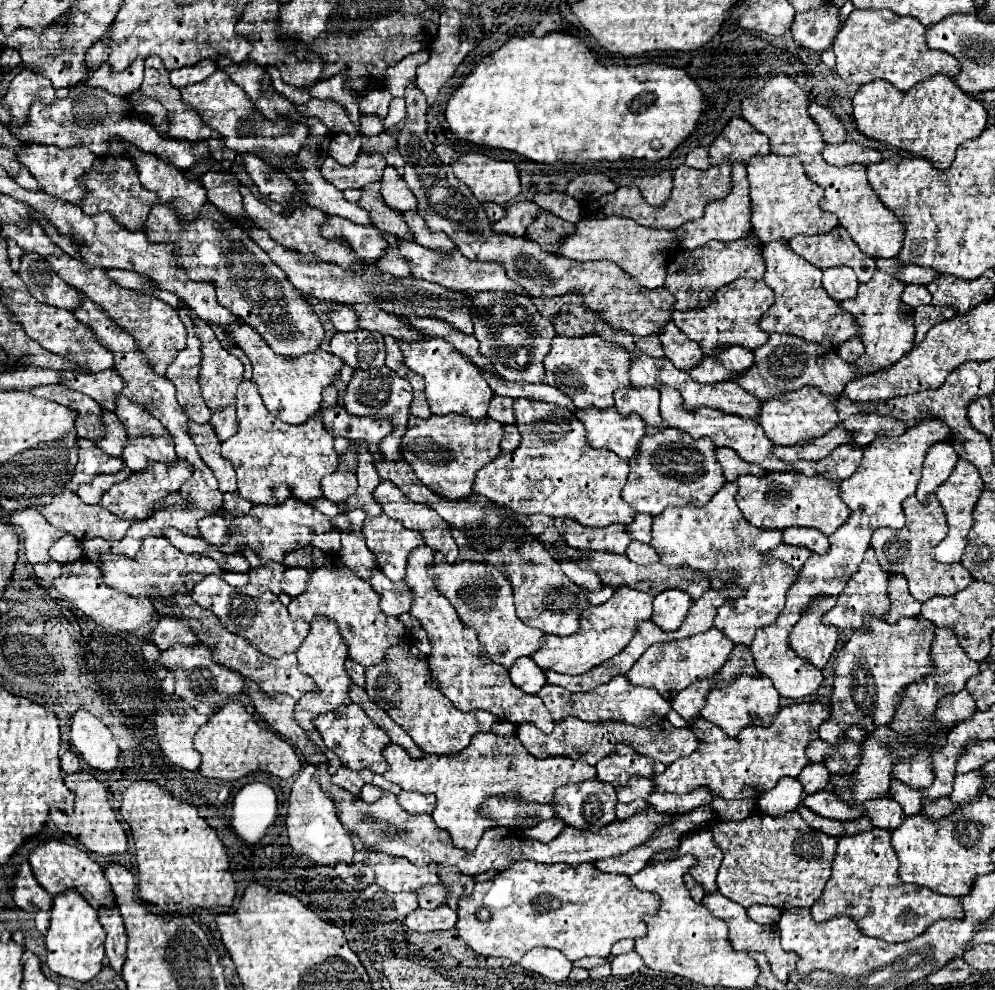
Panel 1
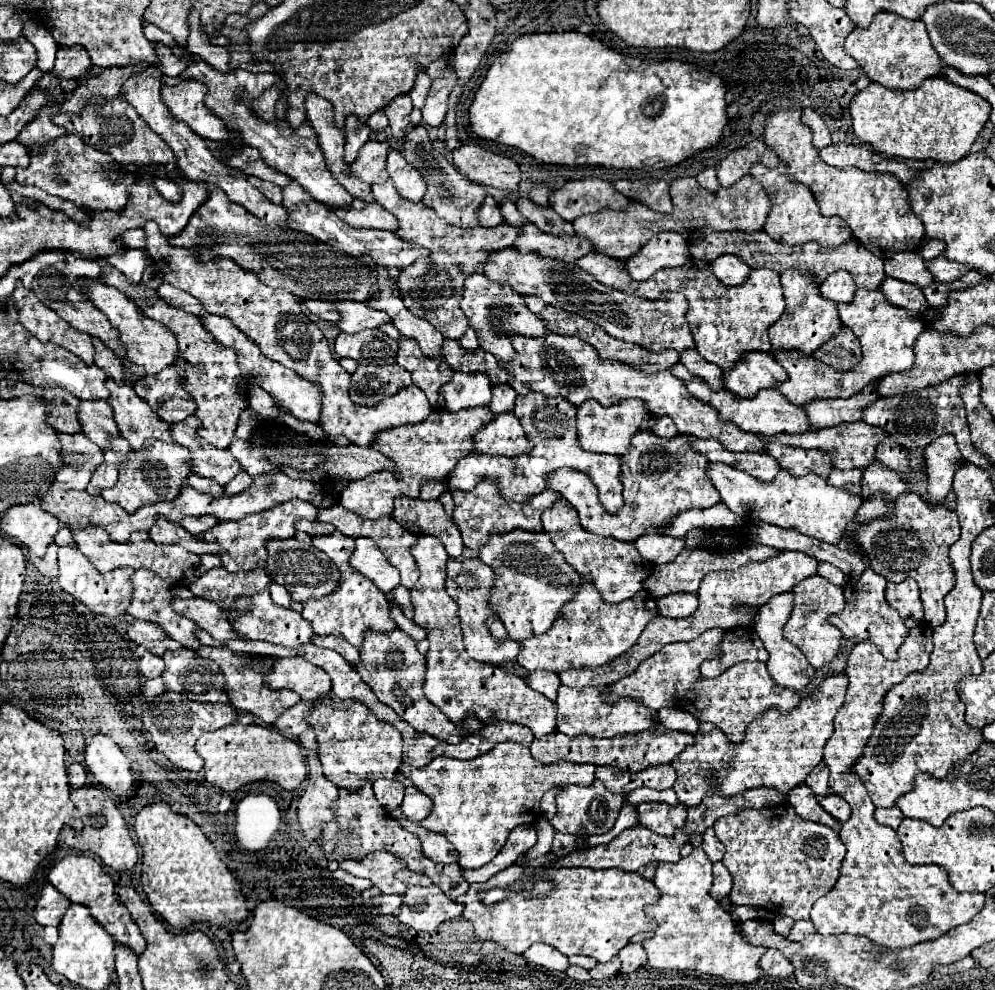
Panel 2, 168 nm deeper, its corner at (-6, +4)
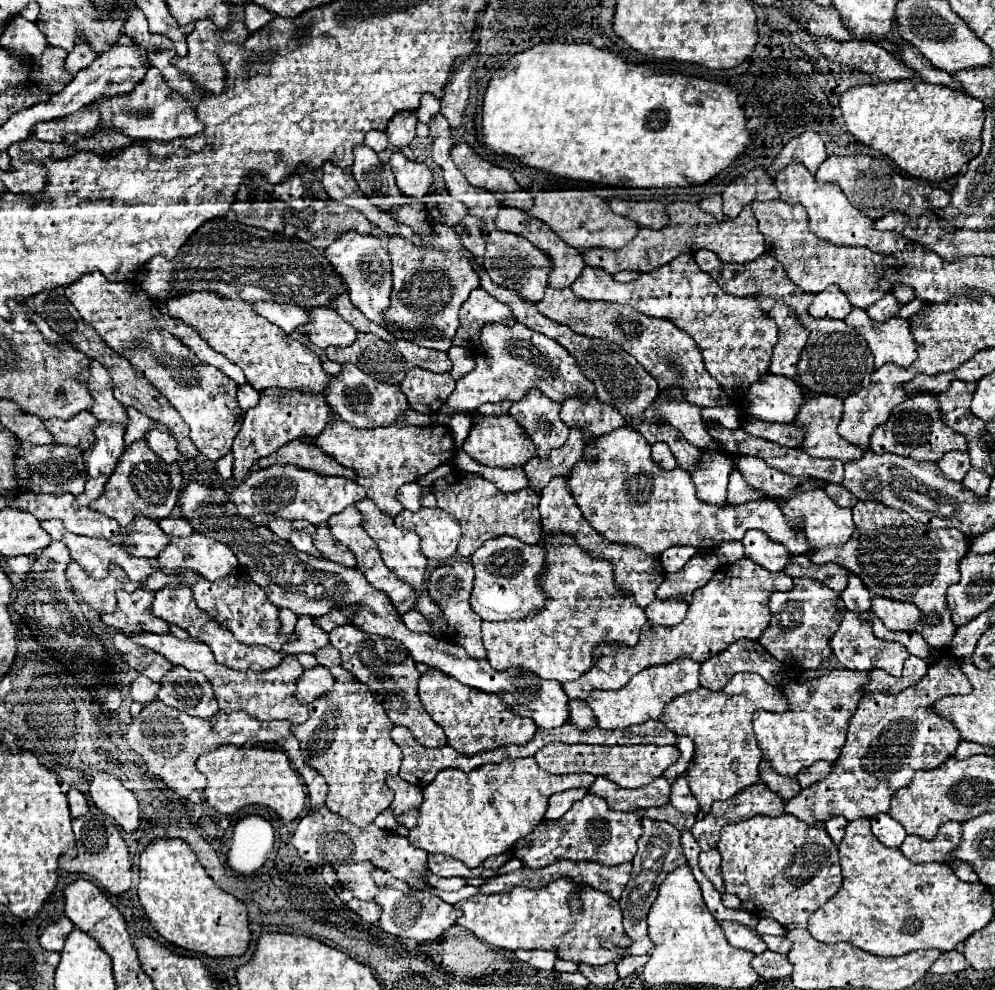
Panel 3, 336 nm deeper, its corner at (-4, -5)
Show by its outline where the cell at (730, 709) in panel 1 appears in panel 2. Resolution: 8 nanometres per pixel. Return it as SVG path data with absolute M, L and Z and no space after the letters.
M741 662L717 678L711 680L699 678L693 690L689 690L687 696L683 698L681 708L691 712L701 722L713 722L719 730L727 734L731 742L741 742L745 736L745 728L749 726L751 720L755 720L767 710L789 714L797 704L799 694L775 684L763 662Z

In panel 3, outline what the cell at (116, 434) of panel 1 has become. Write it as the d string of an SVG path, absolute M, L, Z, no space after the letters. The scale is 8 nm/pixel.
M89 411L77 413L73 419L47 419L43 421L47 431L53 435L53 443L57 445L69 445L77 447L81 451L87 451L93 445L93 427L97 425L97 419Z

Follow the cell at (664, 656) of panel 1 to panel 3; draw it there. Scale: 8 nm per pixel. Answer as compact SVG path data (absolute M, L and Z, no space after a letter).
M677 659L669 665L649 667L631 677L631 681L619 691L593 691L587 697L595 721L601 729L629 727L635 723L645 723L649 719L659 719L661 709L681 693L695 691L699 687L699 663L693 659Z

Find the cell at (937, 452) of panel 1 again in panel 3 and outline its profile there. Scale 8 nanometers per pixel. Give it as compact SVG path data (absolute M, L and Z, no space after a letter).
M949 451L939 459L939 469L943 471L943 475L951 481L963 481L965 473L971 469L969 463L969 453L967 451Z

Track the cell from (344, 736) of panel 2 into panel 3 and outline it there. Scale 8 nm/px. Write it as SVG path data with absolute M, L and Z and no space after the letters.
M333 645L319 649L315 657L319 665L331 671L335 685L325 697L317 697L317 701L309 703L309 719L291 727L293 737L301 743L305 763L317 769L329 787L325 805L333 813L365 829L365 825L371 825L393 801L393 791L387 787L385 779L397 775L401 765L401 749L389 735L395 725L373 699L369 687L343 669L341 655Z

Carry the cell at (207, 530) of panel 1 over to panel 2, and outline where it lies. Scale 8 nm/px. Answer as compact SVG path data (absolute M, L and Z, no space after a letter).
M187 516L187 518L183 518L183 520L181 520L181 526L183 526L183 528L187 528L193 536L199 536L199 534L207 532L209 528L213 528L213 524L215 524L215 522L219 522L215 516L197 516L197 518Z

